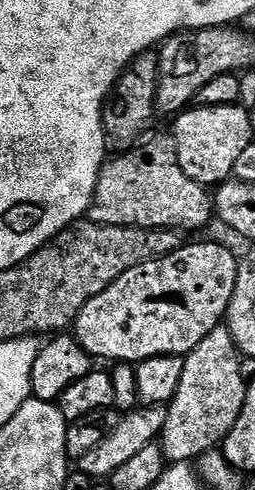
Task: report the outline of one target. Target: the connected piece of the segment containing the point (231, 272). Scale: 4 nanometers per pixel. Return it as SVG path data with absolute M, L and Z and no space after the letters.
M191 243L188 247L187 244L181 245L165 257L138 263L117 281L113 281L113 285L89 300L74 321L73 338L95 361L111 359L115 363L138 365L158 355L185 357L226 320L238 276L239 259L229 248L219 243Z

